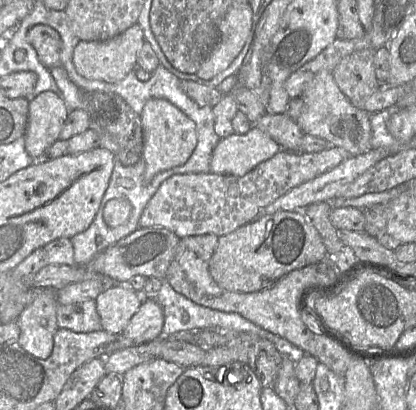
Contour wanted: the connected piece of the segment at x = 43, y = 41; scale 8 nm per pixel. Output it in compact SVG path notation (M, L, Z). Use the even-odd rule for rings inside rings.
M38 24L27 33L28 42L37 52L42 65L49 70L61 67L62 41L59 33L48 25Z

